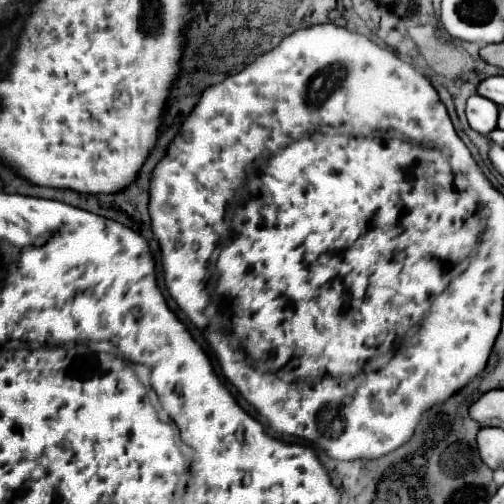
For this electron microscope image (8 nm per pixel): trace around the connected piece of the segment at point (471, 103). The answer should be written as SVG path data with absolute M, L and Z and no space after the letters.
M471 95L467 101L467 121L473 131L477 133L491 133L497 127L497 115L499 115L499 105L491 103L491 99L485 99L481 95Z

